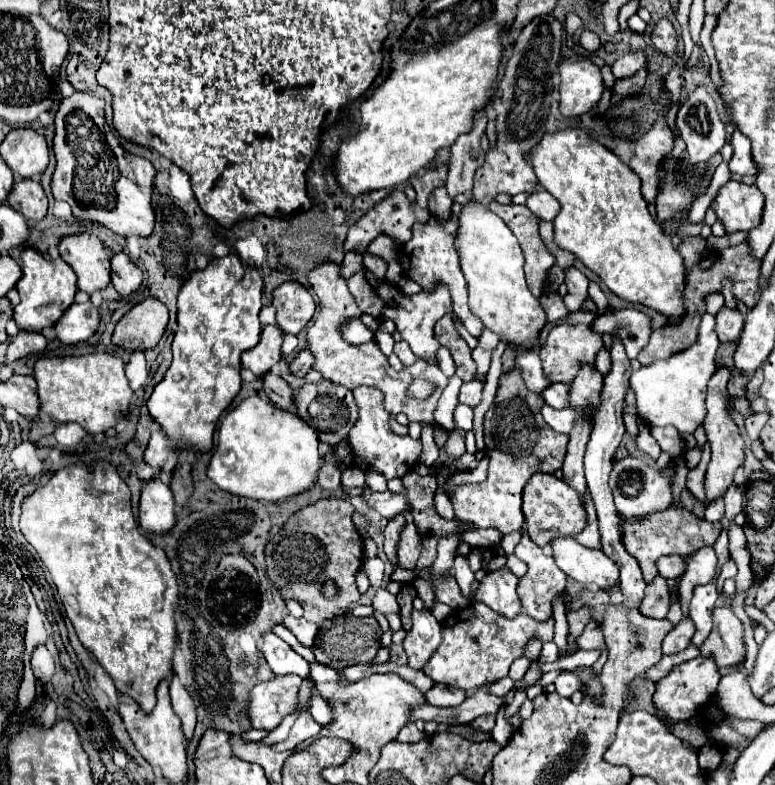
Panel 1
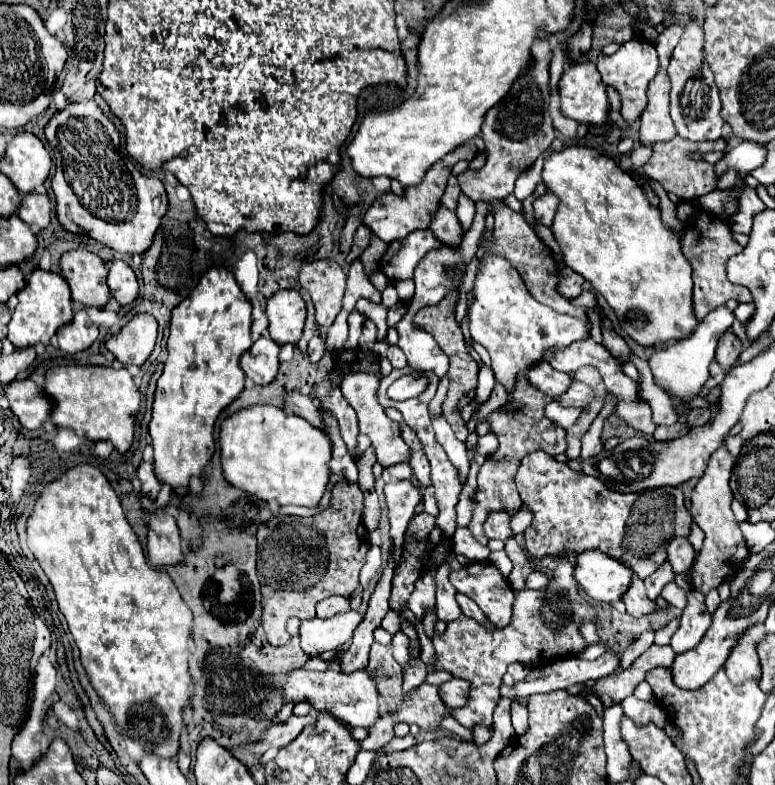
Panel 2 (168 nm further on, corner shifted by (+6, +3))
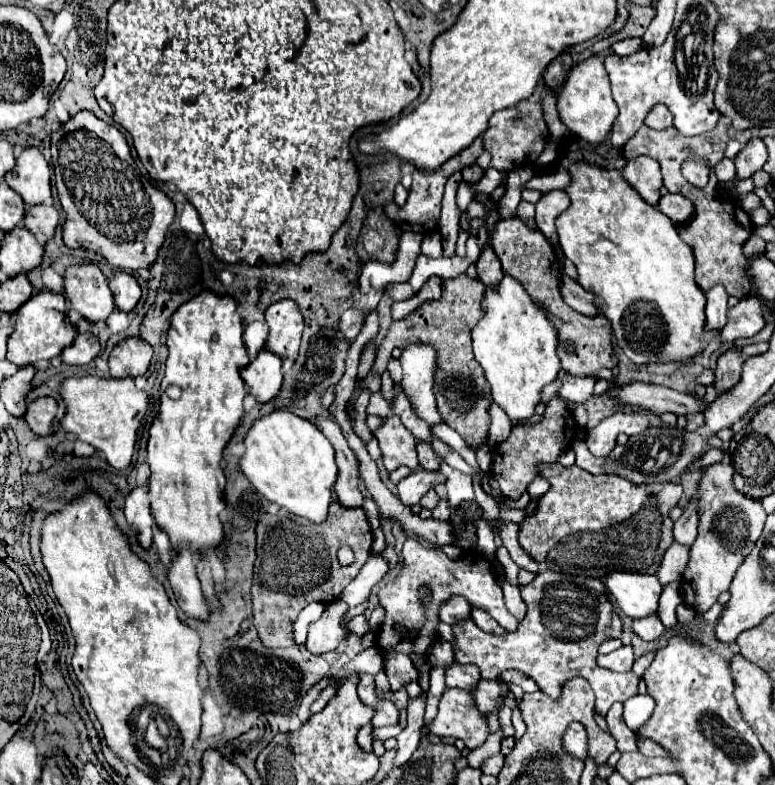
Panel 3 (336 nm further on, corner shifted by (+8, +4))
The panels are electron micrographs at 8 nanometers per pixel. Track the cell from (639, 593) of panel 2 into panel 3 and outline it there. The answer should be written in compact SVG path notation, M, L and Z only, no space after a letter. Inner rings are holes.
M650 613L642 619L634 619L632 621L632 629L636 635L640 635L644 641L654 641L664 633L664 625L660 623L656 613Z

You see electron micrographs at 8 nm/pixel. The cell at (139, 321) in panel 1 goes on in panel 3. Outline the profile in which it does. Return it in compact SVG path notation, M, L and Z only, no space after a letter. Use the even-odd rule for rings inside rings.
M140 337L120 341L108 359L112 377L138 377L144 375L152 359L152 347Z

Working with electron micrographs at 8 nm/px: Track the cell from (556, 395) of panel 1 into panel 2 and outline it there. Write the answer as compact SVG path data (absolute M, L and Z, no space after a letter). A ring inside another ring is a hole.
M574 382L572 388L558 398L562 402L562 406L576 406L576 408L586 408L586 404L592 404L596 400L596 392L592 392L592 388L588 388L582 382Z

